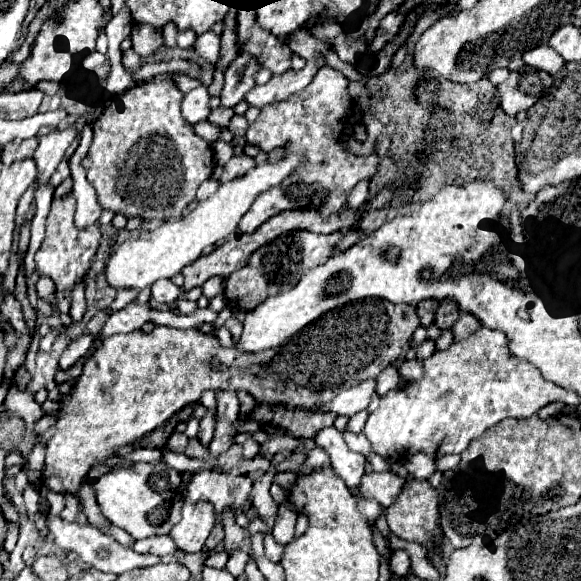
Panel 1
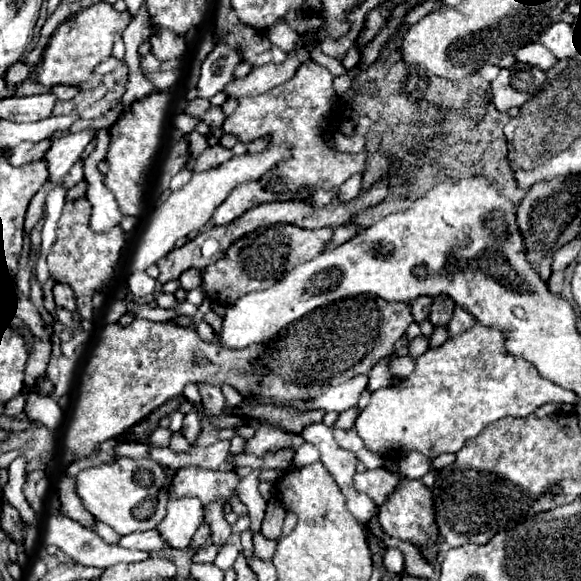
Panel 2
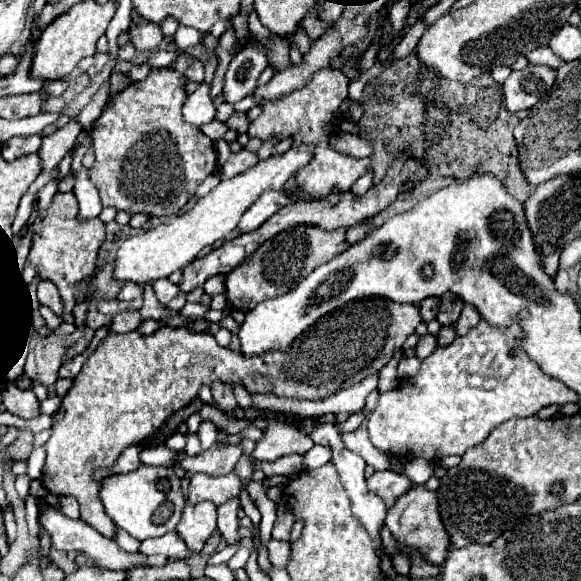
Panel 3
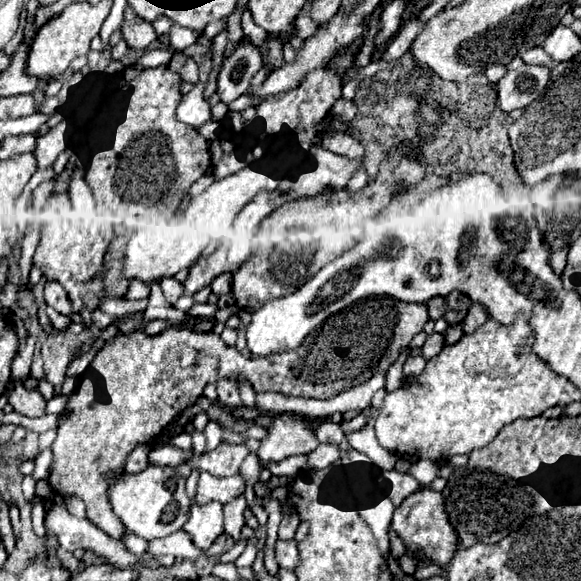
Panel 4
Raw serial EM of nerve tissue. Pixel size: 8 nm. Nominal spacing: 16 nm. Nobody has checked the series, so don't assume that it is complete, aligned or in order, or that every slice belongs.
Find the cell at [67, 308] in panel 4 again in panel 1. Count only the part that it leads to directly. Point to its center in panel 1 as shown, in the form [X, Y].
[46, 290]

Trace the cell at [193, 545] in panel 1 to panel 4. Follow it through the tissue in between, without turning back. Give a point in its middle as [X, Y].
[205, 522]

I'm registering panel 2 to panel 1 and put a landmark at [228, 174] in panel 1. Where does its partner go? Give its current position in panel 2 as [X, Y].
[201, 166]

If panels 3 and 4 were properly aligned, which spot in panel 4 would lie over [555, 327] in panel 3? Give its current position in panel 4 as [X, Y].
[561, 327]

